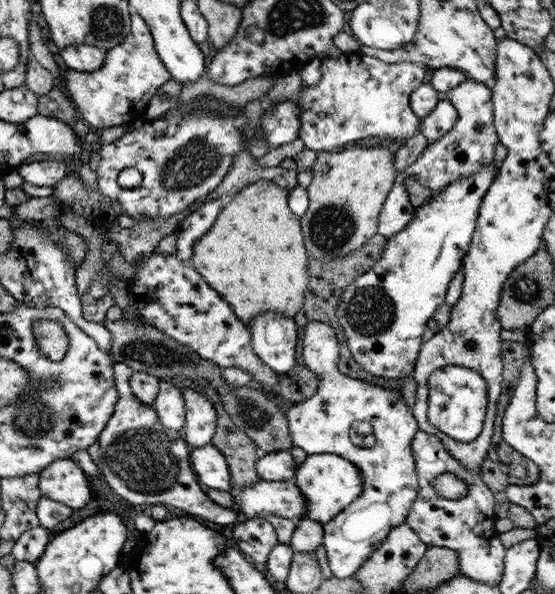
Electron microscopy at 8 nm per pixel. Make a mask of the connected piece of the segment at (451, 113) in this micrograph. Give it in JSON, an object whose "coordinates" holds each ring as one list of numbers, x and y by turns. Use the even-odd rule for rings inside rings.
{"coordinates":[[443,97,431,114,420,121,420,131,428,139,428,145,440,140,443,135,449,133,458,119,455,107]]}

